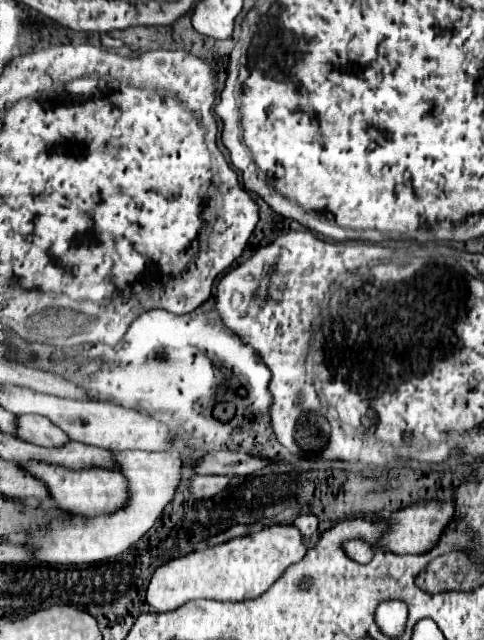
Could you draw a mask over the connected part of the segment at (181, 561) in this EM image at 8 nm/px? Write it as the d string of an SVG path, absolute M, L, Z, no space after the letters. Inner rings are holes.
M300 515L296 517L294 525L270 525L250 535L246 535L250 531L248 527L234 525L230 531L210 537L208 545L212 547L206 547L202 551L192 551L184 557L172 559L162 567L158 567L148 585L146 601L156 613L166 613L166 611L178 609L180 605L192 599L246 601L246 599L260 597L282 575L282 571L288 565L298 563L306 555L308 547L314 545L314 539L310 537L316 533L316 527L318 527L318 519L314 515ZM238 535L244 535L244 537L238 537ZM302 539L304 541L310 539L308 545L302 545Z

